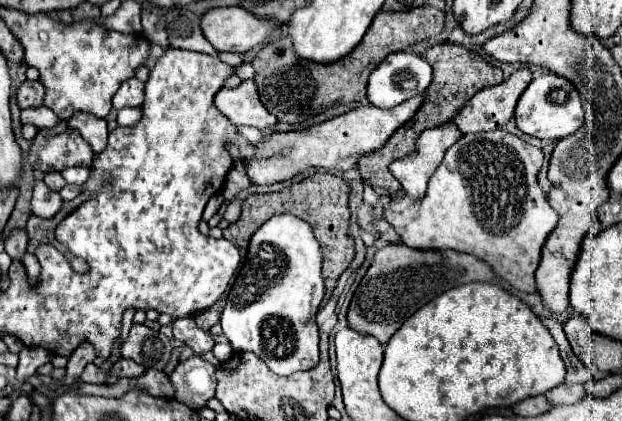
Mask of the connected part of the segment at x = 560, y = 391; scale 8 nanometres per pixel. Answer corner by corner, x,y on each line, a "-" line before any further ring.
559,385
557,389
551,389
545,393
545,397
553,403
553,405
569,405
569,403
579,403
581,399
585,399
589,393
585,389
585,385

